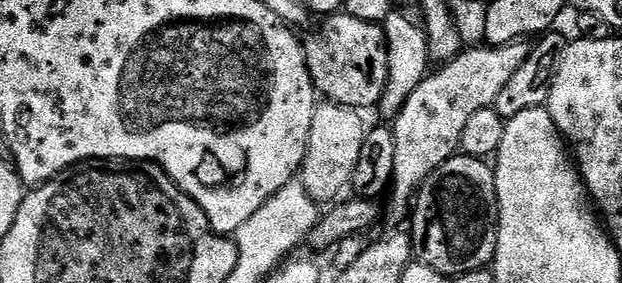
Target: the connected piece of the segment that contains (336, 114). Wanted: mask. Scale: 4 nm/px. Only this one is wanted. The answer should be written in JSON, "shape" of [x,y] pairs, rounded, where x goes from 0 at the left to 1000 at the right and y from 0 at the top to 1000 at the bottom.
{"shape":[[[521,357],[508,371],[503,438],[497,452],[497,509],[484,590],[484,640],[503,710],[514,721],[537,717],[547,696],[543,686],[564,657],[564,625],[587,477],[584,410],[564,375],[543,375],[540,360]]]}

